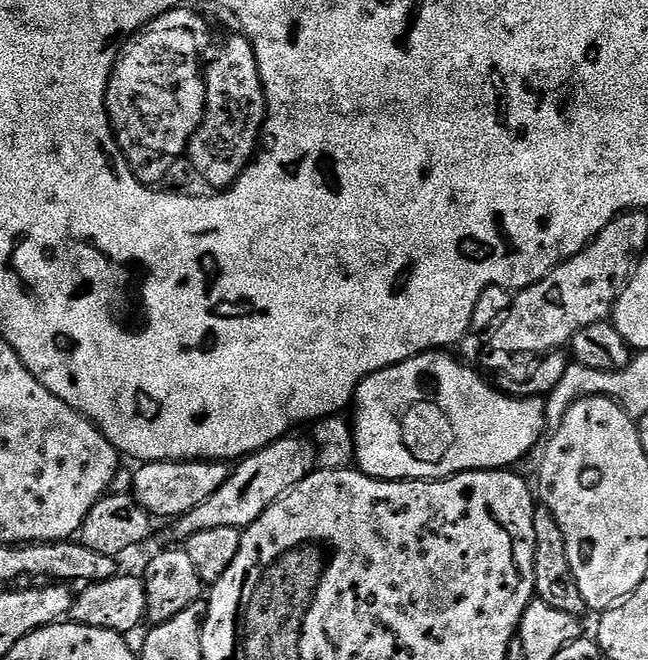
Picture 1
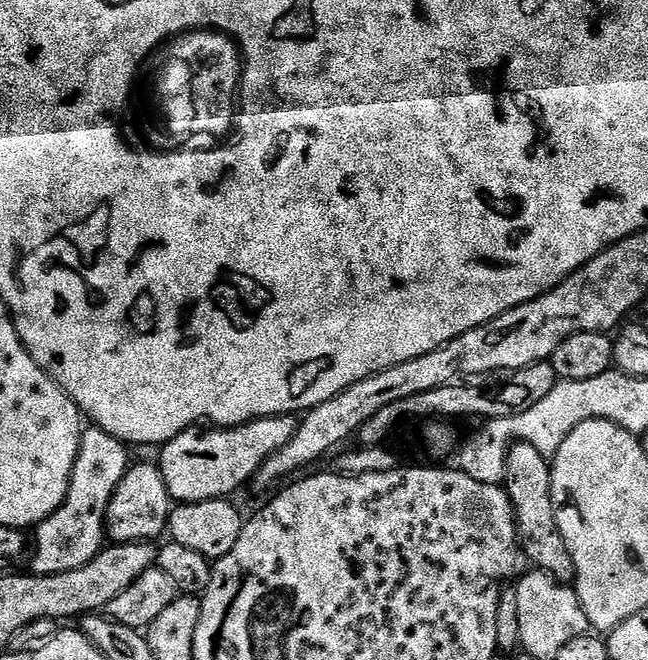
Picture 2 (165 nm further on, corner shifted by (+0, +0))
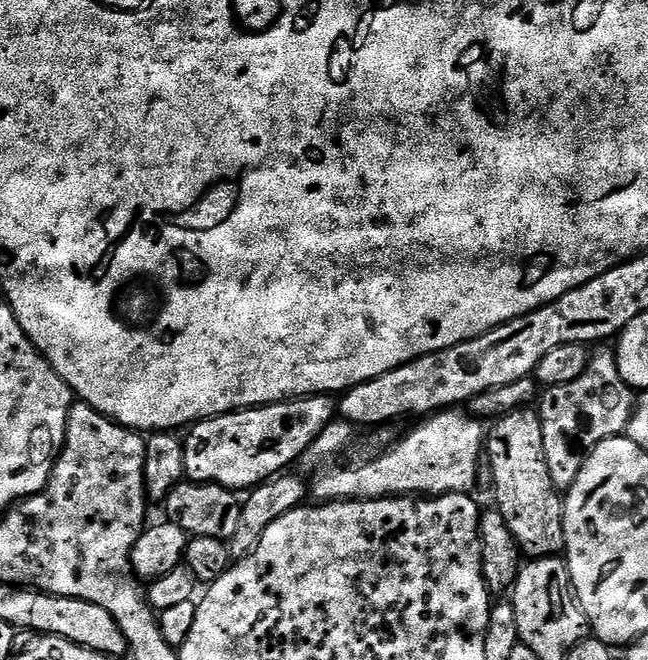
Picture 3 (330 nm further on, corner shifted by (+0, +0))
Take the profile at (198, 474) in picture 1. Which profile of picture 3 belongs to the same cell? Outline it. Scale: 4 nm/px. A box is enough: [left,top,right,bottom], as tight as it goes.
[184,395,338,490]

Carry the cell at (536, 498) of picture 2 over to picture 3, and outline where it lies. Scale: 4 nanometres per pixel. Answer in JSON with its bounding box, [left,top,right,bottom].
[486,406,564,558]

